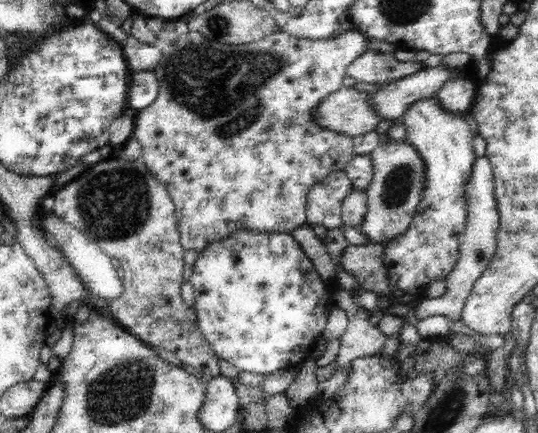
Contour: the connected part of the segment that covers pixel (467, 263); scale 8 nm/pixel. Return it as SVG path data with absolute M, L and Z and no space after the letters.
M487 156L477 157L471 168L471 178L465 184L465 201L467 201L467 224L463 234L459 236L461 246L459 246L459 258L453 264L453 270L447 274L446 293L441 298L426 297L419 301L415 308L415 318L418 321L430 316L443 315L449 317L451 321L462 320L462 309L467 301L468 295L472 292L475 280L487 268L491 258L495 256L497 244L497 231L500 218L497 210L497 201L494 195L494 176L491 161Z

